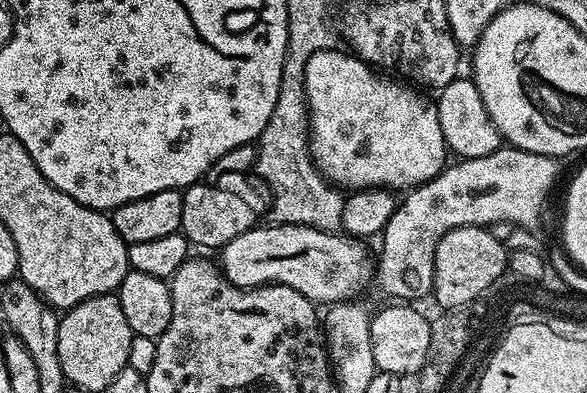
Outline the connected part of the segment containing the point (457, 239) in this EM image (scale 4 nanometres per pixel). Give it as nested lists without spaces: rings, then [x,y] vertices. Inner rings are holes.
[[[459,226],[448,230],[442,240],[438,240],[438,248],[434,252],[434,260],[430,267],[430,294],[436,297],[441,311],[469,305],[483,299],[484,293],[499,280],[508,270],[509,251],[495,238],[491,229],[483,226]]]

